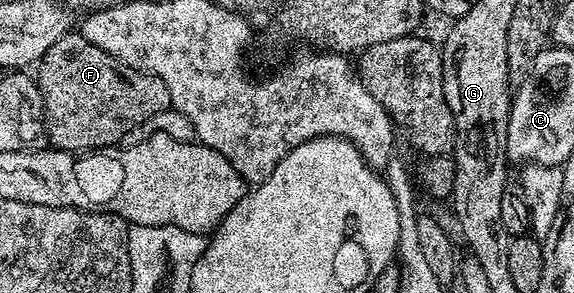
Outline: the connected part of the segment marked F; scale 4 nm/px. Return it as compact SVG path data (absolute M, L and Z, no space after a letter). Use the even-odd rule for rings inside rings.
M76 30L46 50L39 68L46 140L61 152L90 152L119 145L126 130L134 130L134 126L154 114L172 108L170 94L158 77L123 67L109 52L94 46Z

